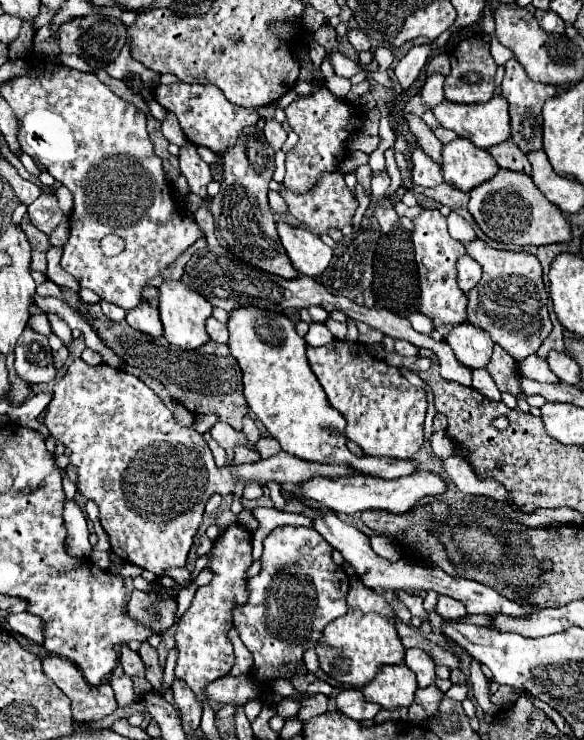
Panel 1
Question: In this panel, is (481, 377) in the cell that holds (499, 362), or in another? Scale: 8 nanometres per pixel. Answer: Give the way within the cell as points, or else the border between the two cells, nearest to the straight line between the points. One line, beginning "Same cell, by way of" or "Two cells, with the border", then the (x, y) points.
Two cells, with the border (485, 369), (493, 377), (493, 380), (495, 381), (497, 388), (499, 388), (499, 390), (502, 393)

